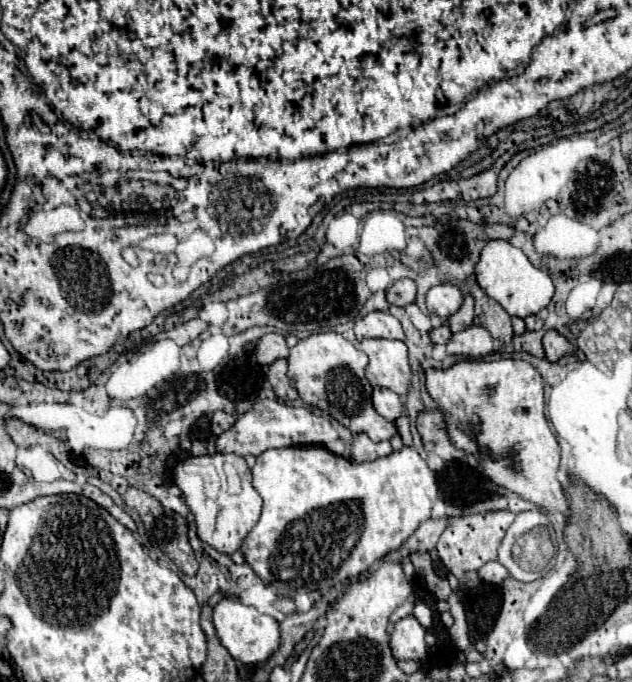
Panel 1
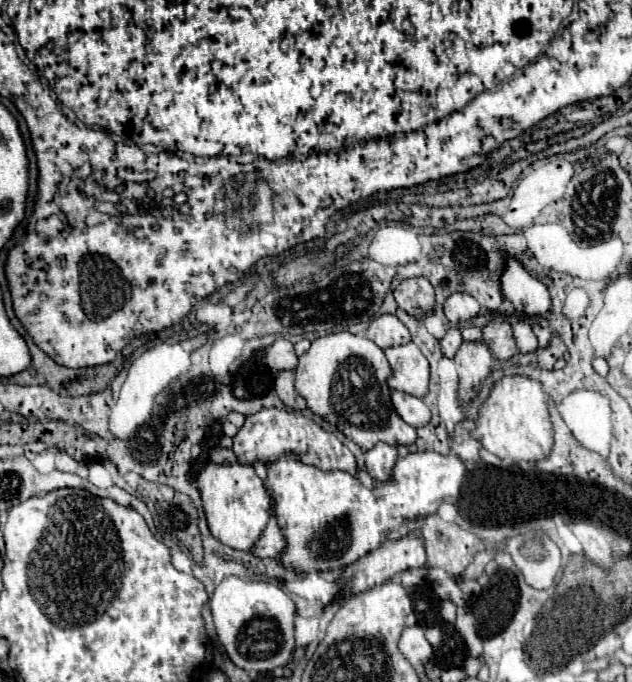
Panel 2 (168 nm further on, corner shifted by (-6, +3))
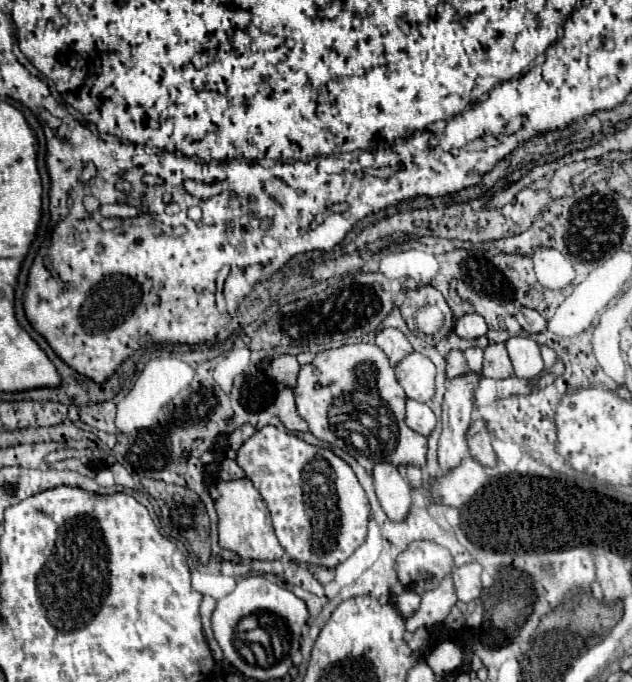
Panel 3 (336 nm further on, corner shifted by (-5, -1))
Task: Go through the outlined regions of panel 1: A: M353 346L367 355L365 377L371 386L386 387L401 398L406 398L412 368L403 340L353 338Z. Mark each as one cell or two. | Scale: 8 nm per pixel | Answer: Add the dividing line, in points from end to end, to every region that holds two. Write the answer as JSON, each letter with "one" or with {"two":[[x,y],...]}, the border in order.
{"A":"one"}

